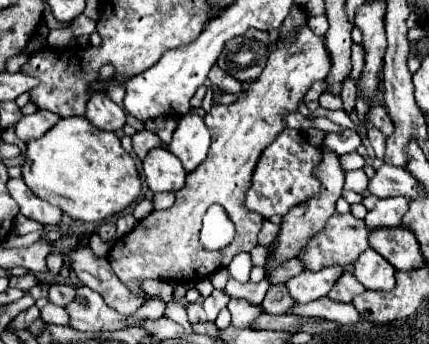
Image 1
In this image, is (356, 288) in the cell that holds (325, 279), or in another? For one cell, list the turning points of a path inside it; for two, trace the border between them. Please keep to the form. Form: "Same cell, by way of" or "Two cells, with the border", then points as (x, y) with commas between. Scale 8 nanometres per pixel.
Two cells, with the border (328, 296), (333, 285), (341, 278), (341, 275), (345, 274), (348, 268)

